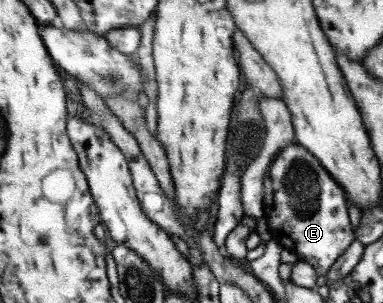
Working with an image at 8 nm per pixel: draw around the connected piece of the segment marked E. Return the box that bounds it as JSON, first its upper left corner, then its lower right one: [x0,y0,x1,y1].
[264,143,357,276]

